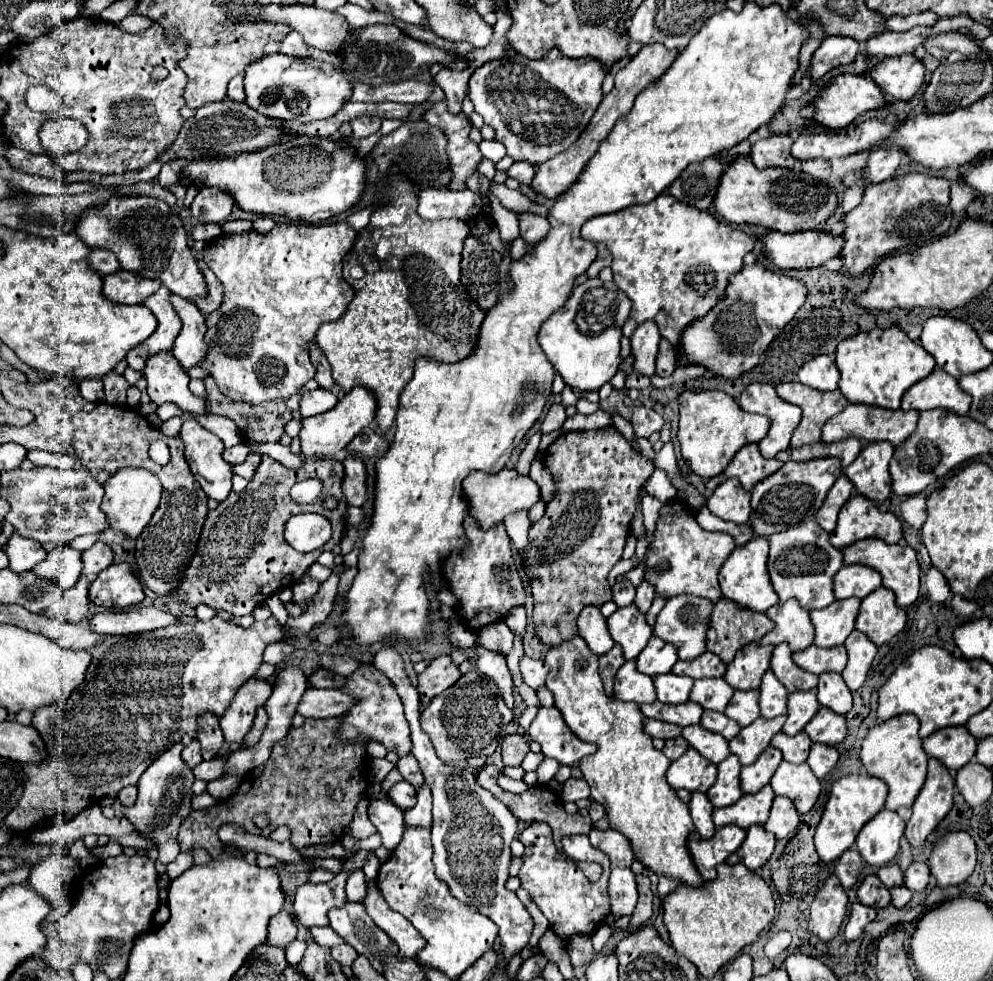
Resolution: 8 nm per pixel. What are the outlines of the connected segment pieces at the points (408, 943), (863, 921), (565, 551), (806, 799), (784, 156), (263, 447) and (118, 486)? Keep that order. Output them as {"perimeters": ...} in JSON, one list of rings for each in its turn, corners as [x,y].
{"perimeters":[[[[369,881],[369,893],[363,903],[365,903],[371,919],[393,939],[393,943],[397,943],[399,959],[415,957],[425,947],[425,939],[417,933],[417,929],[397,911],[389,909],[389,905],[381,897],[381,891],[377,889],[375,881]]],[[[855,901],[851,905],[851,913],[849,913],[849,921],[847,921],[847,927],[845,927],[845,939],[847,941],[853,941],[857,939],[861,933],[863,933],[863,927],[875,919],[875,909],[873,907],[867,907],[867,905],[861,905],[859,901]]],[[[611,425],[597,431],[563,433],[547,447],[545,465],[557,483],[557,497],[529,531],[531,547],[525,573],[531,577],[535,597],[535,629],[543,643],[559,645],[577,635],[577,615],[583,605],[611,601],[607,577],[623,555],[639,493],[655,465],[633,451],[629,441]]],[[[783,761],[771,779],[771,787],[775,795],[789,797],[799,813],[807,813],[821,793],[819,779],[813,775],[807,763],[793,765],[789,761]]],[[[773,133],[771,137],[753,143],[749,157],[753,159],[753,163],[759,169],[765,169],[765,167],[787,167],[787,169],[791,169],[795,163],[795,159],[791,155],[791,145],[793,145],[791,135]]],[[[247,443],[249,449],[253,453],[259,453],[259,455],[269,455],[271,459],[279,461],[281,465],[285,467],[291,467],[291,469],[299,469],[303,465],[303,459],[299,455],[293,455],[289,451],[289,447],[283,447],[279,443]]],[[[121,469],[119,473],[113,473],[109,481],[103,485],[105,497],[103,497],[103,513],[107,515],[109,527],[115,531],[121,531],[129,539],[137,539],[143,531],[143,527],[151,521],[159,499],[161,499],[161,483],[159,479],[147,471],[147,469]]]]}

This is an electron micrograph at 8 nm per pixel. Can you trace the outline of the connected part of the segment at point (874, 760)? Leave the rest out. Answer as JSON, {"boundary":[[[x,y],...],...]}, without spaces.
{"boundary":[[[897,715],[885,723],[875,725],[861,747],[861,763],[869,775],[879,777],[889,787],[885,807],[895,811],[899,807],[911,807],[919,795],[927,775],[927,753],[919,737],[919,721],[915,715]]]}

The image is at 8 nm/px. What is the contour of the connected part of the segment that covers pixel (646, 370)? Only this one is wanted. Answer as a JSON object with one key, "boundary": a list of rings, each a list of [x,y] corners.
{"boundary":[[[653,321],[641,323],[631,335],[631,349],[635,355],[635,371],[653,377],[655,375],[655,357],[661,335]]]}

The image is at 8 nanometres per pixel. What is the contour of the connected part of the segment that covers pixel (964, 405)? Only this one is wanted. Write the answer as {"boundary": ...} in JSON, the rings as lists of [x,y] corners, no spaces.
{"boundary":[[[935,369],[929,377],[917,381],[917,385],[905,391],[901,401],[901,409],[905,411],[927,411],[935,407],[955,411],[957,415],[965,415],[971,407],[971,397],[957,385],[957,379],[941,369]]]}

